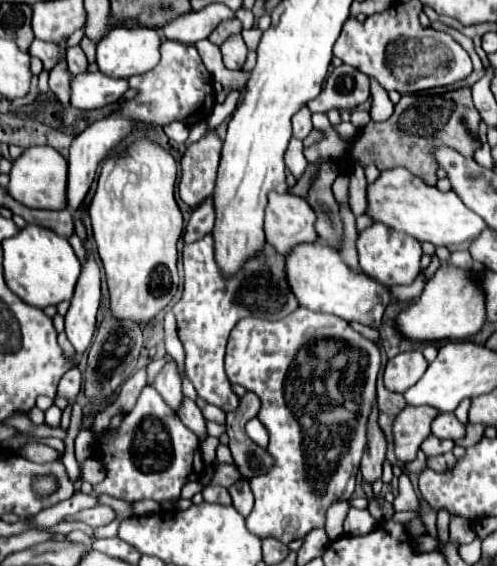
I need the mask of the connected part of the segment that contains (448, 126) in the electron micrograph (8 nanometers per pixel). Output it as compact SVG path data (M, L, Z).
M459 88L445 94L405 94L401 102L395 106L395 112L385 122L369 122L365 130L361 130L361 138L349 144L349 158L339 162L341 168L349 170L353 162L361 166L373 164L379 170L389 170L403 166L419 176L429 186L437 182L437 160L433 150L441 144L457 150L459 154L473 158L475 150L481 148L477 138L481 116L471 100L471 88Z

